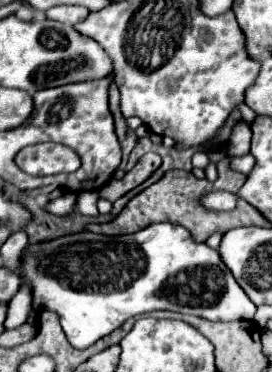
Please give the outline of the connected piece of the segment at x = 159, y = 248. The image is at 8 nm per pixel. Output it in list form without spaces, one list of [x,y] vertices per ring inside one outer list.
[[[150,224],[126,236],[80,232],[28,246],[22,264],[32,284],[34,310],[58,312],[72,346],[88,348],[128,318],[152,310],[174,310],[208,320],[252,320],[256,306],[236,284],[218,250],[194,242],[184,226]]]

